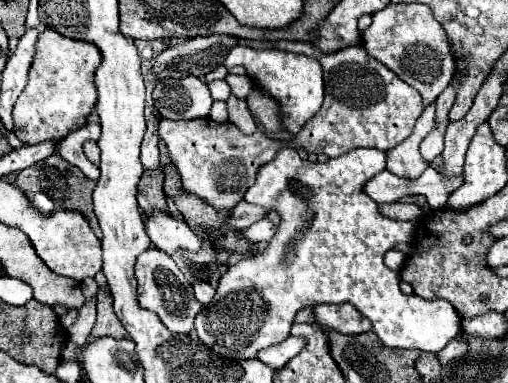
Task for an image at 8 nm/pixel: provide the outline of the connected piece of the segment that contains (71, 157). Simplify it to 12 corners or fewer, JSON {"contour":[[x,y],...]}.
{"contour":[[97,122],[69,132],[57,144],[69,164],[75,164],[89,180],[99,178],[99,168],[85,158],[81,146],[99,138]]}

